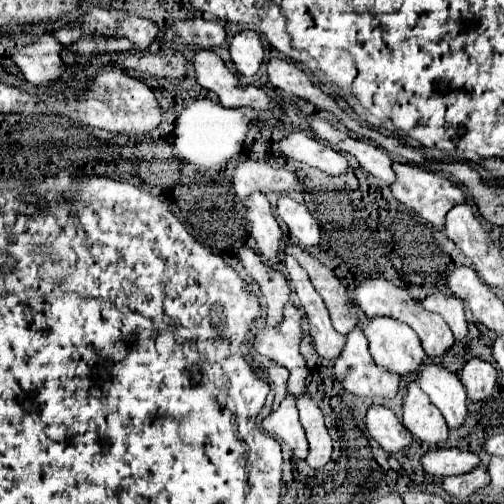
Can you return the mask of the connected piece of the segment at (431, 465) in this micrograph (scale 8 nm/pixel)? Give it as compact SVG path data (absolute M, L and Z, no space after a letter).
M430 448L420 456L420 464L428 474L442 478L470 472L480 464L480 458L478 454L460 448Z

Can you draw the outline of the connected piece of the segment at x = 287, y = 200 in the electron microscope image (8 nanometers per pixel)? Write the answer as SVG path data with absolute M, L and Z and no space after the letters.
M280 196L276 204L276 214L288 226L290 234L296 236L304 246L320 244L320 226L310 216L304 204L298 204L290 196Z

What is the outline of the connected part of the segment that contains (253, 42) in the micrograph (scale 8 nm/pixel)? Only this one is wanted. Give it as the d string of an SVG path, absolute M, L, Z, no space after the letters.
M242 30L230 40L230 58L236 70L244 76L252 76L258 72L258 66L264 58L264 46L254 30Z

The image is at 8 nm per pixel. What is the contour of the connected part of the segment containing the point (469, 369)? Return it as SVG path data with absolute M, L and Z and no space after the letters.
M470 358L460 372L460 380L468 392L468 400L488 400L494 390L496 378L496 368L480 358Z

